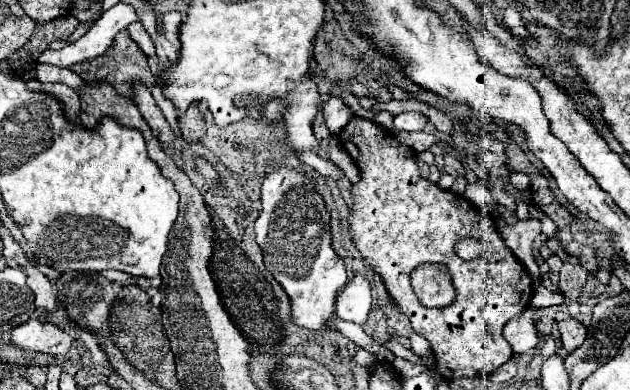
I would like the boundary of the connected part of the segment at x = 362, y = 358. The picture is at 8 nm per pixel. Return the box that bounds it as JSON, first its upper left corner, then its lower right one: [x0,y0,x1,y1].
[353,348,378,367]

